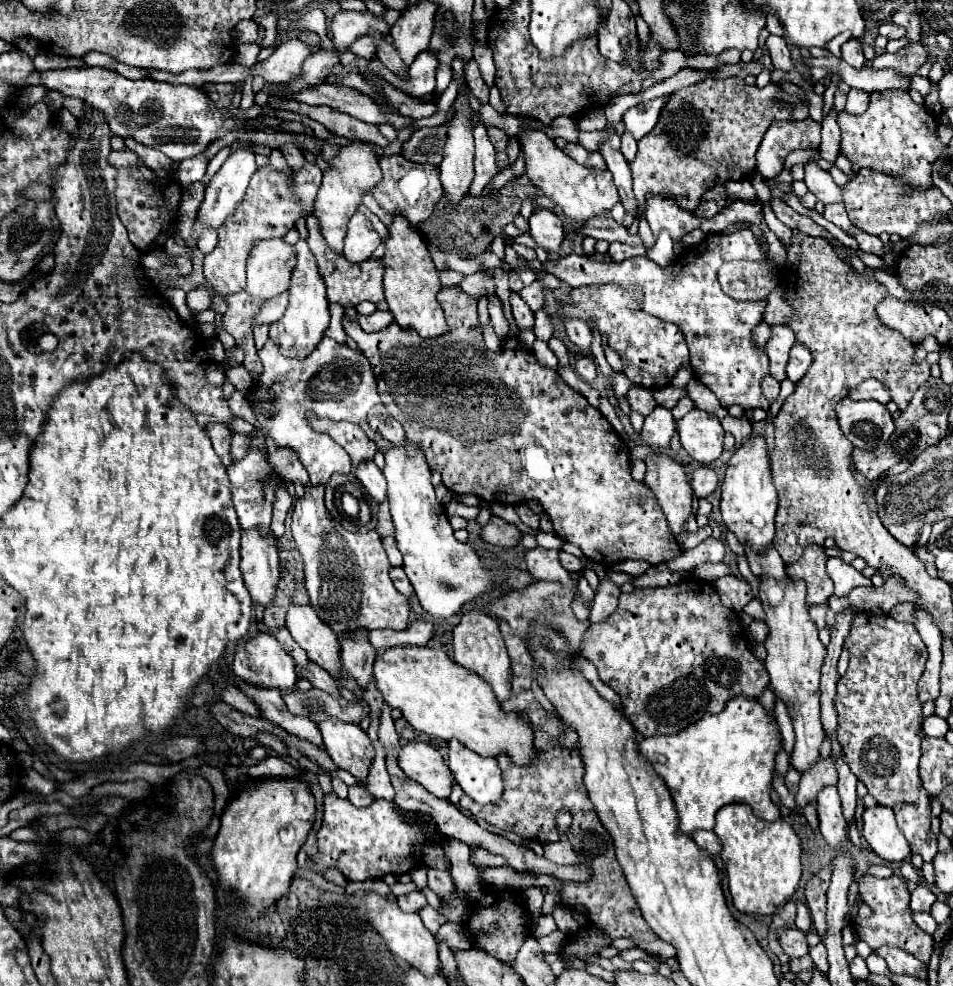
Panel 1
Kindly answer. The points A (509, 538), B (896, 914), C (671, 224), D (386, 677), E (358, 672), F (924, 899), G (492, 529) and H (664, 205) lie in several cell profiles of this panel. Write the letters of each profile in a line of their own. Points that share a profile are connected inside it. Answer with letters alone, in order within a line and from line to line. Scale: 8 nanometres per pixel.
A G
B
C H
D
E
F

